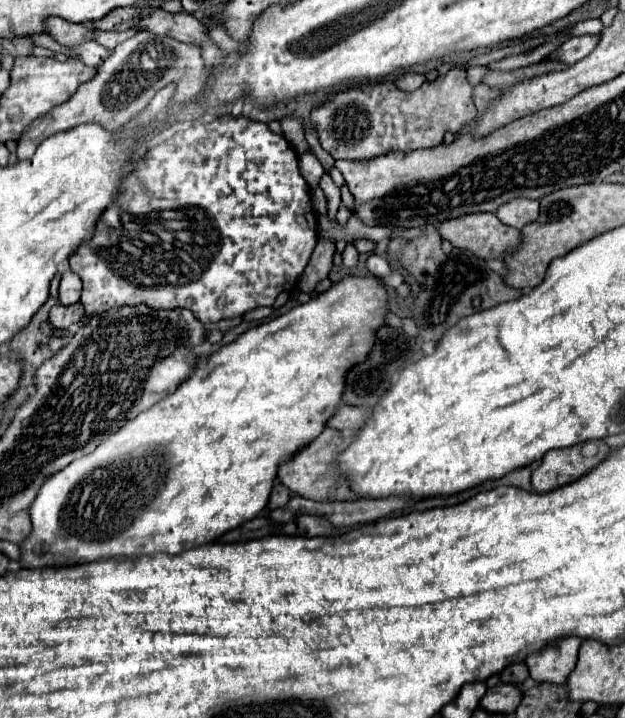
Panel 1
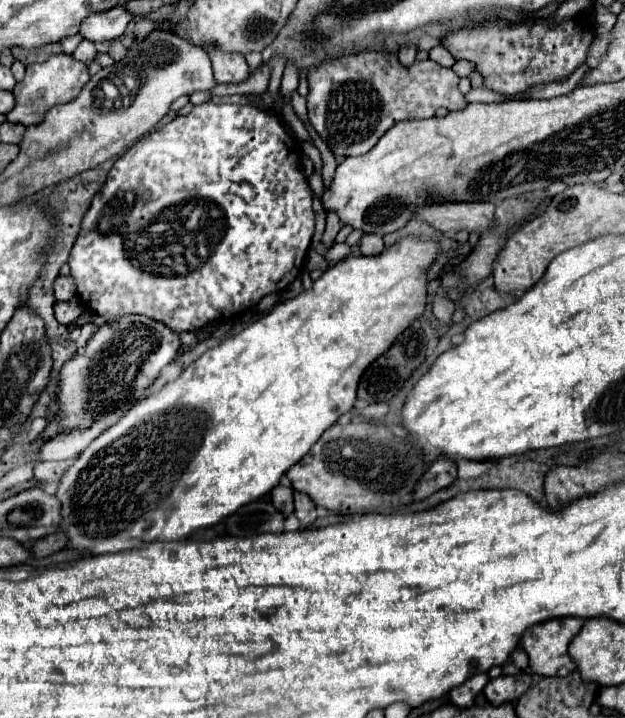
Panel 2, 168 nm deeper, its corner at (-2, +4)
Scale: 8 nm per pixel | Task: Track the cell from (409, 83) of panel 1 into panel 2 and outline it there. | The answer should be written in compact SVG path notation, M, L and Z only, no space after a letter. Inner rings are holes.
M402 45L400 51L398 51L400 63L402 63L402 65L412 65L416 51L418 51L418 47L414 47L414 45Z

